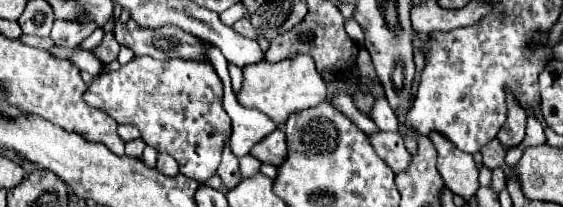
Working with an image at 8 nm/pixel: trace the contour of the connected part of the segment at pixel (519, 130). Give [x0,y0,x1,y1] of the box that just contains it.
[498,97,526,149]

